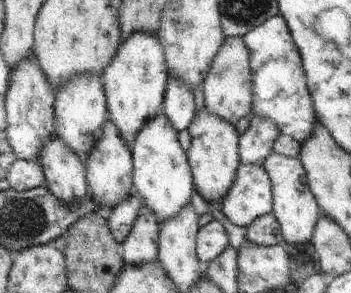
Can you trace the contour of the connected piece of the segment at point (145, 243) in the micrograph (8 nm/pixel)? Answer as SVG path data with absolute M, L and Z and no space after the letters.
M144 205L135 221L133 231L122 244L124 263L143 265L147 261L160 259L161 232L159 219L147 205Z

